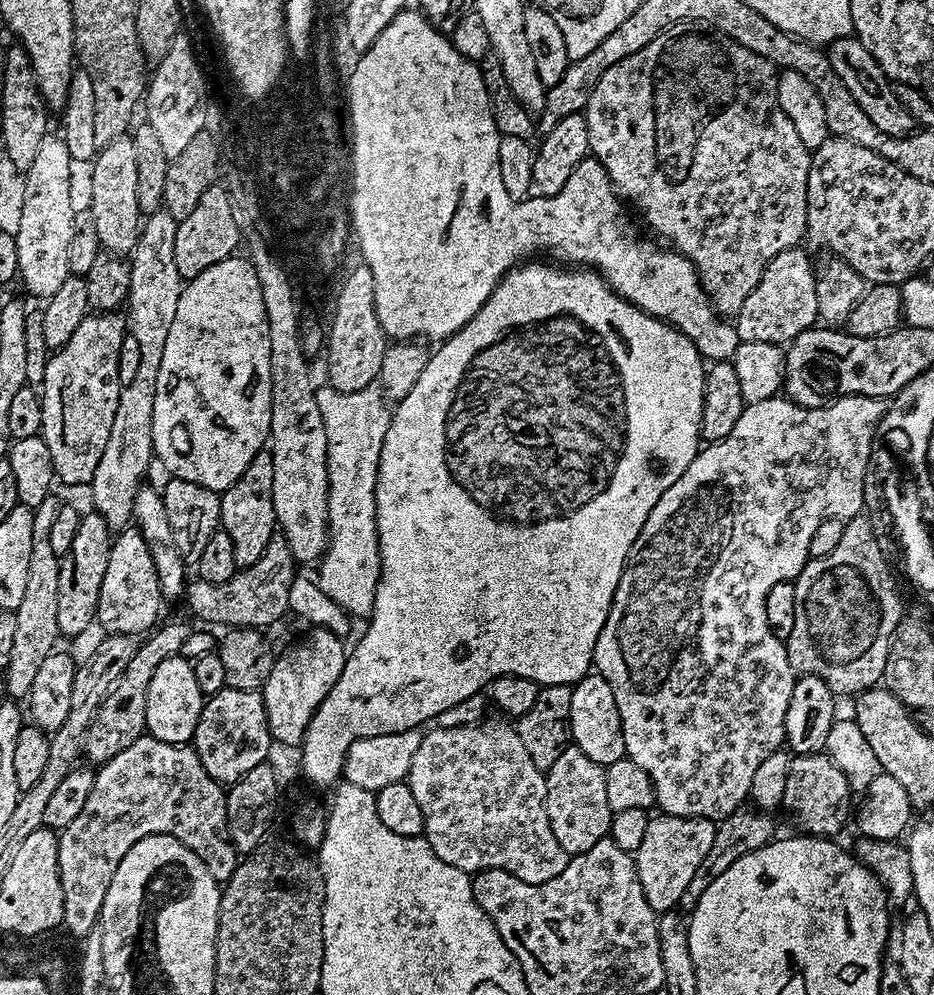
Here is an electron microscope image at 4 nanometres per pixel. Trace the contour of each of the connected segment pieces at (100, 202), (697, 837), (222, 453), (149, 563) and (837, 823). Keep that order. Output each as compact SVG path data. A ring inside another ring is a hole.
M121 138L99 149L92 168L92 205L90 211L94 227L98 229L101 249L114 256L127 257L136 248L142 227L142 217L138 210L138 165L134 158L134 142L131 138Z
M656 814L649 819L642 846L638 846L634 859L638 882L642 882L642 894L646 894L646 902L650 902L656 913L671 912L680 904L686 886L690 886L690 878L694 878L698 866L702 866L702 858L706 858L714 843L716 826L717 821L701 816Z
M233 254L228 259L210 266L210 270L202 270L194 279L183 285L178 298L178 314L174 314L174 323L170 325L170 335L166 337L166 350L162 350L162 366L158 370L158 386L154 394L154 418L152 419L152 451L157 461L164 463L169 477L186 482L198 482L198 486L206 486L210 490L223 494L238 478L242 478L242 470L250 466L250 462L269 443L272 427L270 426L270 326L266 318L266 306L262 302L262 286L258 282L258 274L247 259L239 260Z
M135 526L119 529L112 542L110 562L106 562L106 575L102 577L102 594L98 594L95 623L101 624L105 633L136 638L157 627L161 619L160 603L158 570L154 566L150 546L146 546L146 538L142 538Z
M811 752L801 756L793 755L790 762L790 774L786 778L786 794L783 811L792 815L801 833L825 838L839 837L844 823L850 820L854 808L854 793L846 782L846 774L834 766L834 762L824 752ZM848 811L849 816L848 816Z

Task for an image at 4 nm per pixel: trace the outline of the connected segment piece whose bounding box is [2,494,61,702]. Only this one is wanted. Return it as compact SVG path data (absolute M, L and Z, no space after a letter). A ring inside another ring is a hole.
M50 494L34 510L34 546L30 550L30 575L26 578L26 595L22 598L22 606L14 609L18 622L16 623L16 637L14 647L10 653L10 662L3 669L4 684L13 701L25 699L34 686L34 678L42 667L46 654L50 654L56 647L56 640L60 636L58 630L58 570L61 557L54 554L50 546L50 525L54 522L54 514L58 507L55 495Z

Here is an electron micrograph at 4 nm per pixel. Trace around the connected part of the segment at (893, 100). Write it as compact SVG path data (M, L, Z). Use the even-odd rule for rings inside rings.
M855 35L833 40L827 45L826 55L830 66L834 66L834 74L842 78L842 86L846 86L850 94L854 94L854 102L858 102L858 106L866 110L866 118L870 118L870 122L874 122L878 130L891 136L911 136L917 131L917 122L908 113L906 106L902 106L893 81L888 79L882 66L878 66L874 54L870 54L870 50L866 50L866 46L862 46L862 42Z

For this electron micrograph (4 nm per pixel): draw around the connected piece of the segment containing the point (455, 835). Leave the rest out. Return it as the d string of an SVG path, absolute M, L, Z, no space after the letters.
M485 718L478 724L454 726L453 728L432 726L433 728L429 727L424 732L422 742L414 753L414 762L410 762L410 770L406 781L410 786L410 790L414 790L414 798L418 801L418 807L422 810L422 818L424 819L423 835L430 842L434 854L438 858L442 858L442 862L450 862L450 866L458 866L458 870L463 872L475 874L484 872L488 868L497 868L498 870L506 870L514 878L518 878L527 884L550 882L550 878L558 878L558 874L562 874L562 870L566 870L570 857L567 852L562 850L562 846L558 846L558 838L554 838L554 830L550 830L550 818L546 810L548 782L545 773L540 772L538 766L534 766L534 761L526 751L526 746L522 746L522 738L518 738L515 727L507 719L496 719L500 720Z

